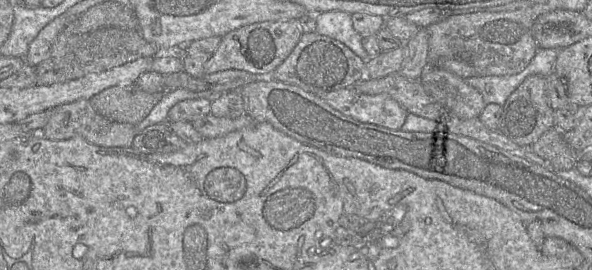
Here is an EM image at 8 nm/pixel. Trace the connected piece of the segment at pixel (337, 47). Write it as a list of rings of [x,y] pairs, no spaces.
[[[317,32],[303,33],[298,44],[283,63],[272,73],[274,80],[295,85],[324,98],[326,94],[353,86],[364,80],[366,63],[346,45]]]

